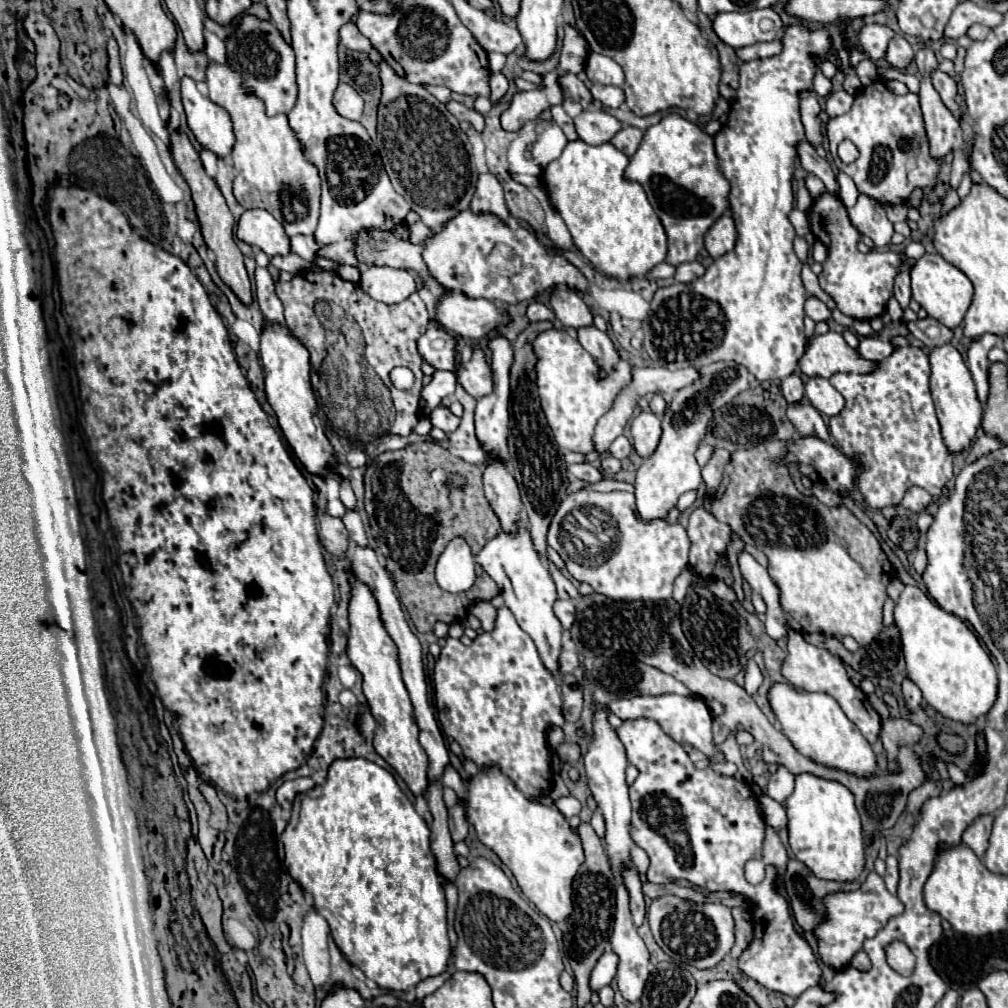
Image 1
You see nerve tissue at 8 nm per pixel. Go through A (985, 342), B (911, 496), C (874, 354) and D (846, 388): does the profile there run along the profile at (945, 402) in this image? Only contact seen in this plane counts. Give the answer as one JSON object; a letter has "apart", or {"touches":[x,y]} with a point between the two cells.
{"A":{"touches":[973,381]},"B":"apart","C":"apart","D":{"touches":[934,407]}}

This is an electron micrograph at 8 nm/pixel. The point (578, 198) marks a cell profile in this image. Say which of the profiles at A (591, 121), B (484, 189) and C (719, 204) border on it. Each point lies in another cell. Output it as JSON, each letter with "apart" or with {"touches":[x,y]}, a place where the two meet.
{"A":{"touches":[593,145]},"B":"apart","C":{"touches":[650,204]}}

